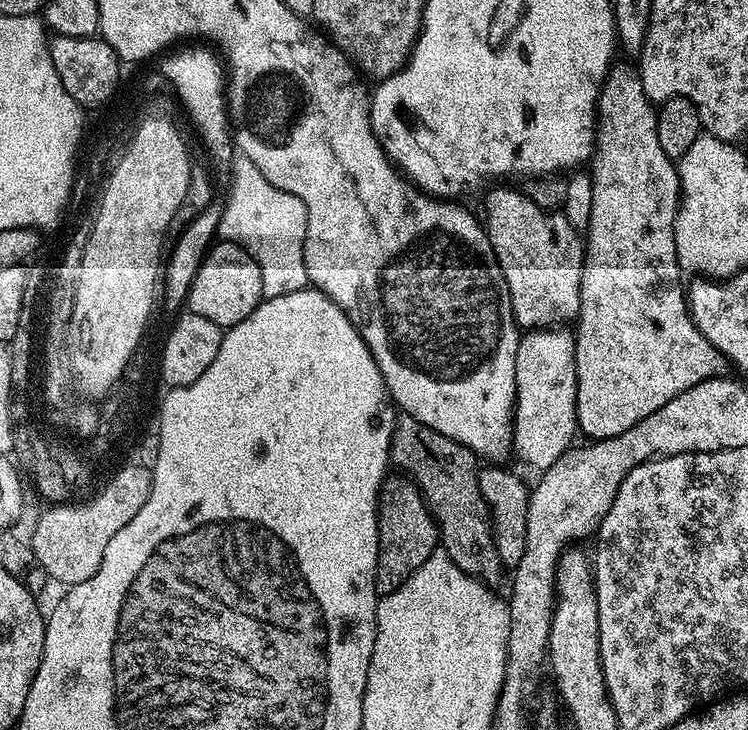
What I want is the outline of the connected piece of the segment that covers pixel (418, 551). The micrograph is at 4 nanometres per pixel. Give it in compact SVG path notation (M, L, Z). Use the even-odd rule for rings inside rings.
M419 490L412 492L387 492L381 491L378 496L378 511L376 524L380 528L380 549L378 550L378 562L376 563L376 595L377 597L390 594L402 586L406 578L414 574L430 558L438 548L438 529L432 513L428 511L428 505L424 502L424 496Z

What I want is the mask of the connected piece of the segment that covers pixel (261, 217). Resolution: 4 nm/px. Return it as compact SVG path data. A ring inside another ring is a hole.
M240 158L232 165L228 201L223 201L218 236L221 241L239 244L258 262L262 270L262 290L265 300L282 294L294 294L309 287L304 261L304 235L308 229L308 211L298 198L278 190L254 166L254 162Z

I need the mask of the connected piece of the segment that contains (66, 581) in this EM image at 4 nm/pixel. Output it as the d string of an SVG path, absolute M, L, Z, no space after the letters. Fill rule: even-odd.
M139 462L128 467L127 472L115 473L111 479L89 504L80 502L75 506L56 506L48 510L30 535L35 563L44 567L63 586L86 582L100 569L102 554L106 554L110 538L114 538L114 534L142 510L152 489L152 473Z

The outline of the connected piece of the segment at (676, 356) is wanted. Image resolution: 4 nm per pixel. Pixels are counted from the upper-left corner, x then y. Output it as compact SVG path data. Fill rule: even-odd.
M613 66L608 69L608 76L604 79L604 84L600 88L600 98L596 105L596 142L594 145L594 151L590 157L590 175L593 182L593 209L590 212L589 224L586 229L586 243L584 245L584 265L582 266L582 282L580 283L580 314L578 317L578 323L574 328L574 335L576 338L576 423L581 433L585 432L585 437L592 440L605 440L611 436L617 436L622 434L626 430L630 430L630 426L634 426L638 422L642 422L642 418L650 418L650 414L654 414L654 410L658 410L662 406L666 406L666 402L670 402L670 398L674 398L678 394L682 394L686 390L690 390L690 386L698 386L698 382L703 380L710 380L713 376L724 376L726 370L726 359L724 355L712 345L703 334L696 329L696 324L693 323L688 302L686 299L686 284L680 281L682 277L682 265L678 254L676 253L676 211L680 209L680 174L677 165L669 158L668 155L662 150L661 143L658 142L658 130L656 129L656 114L658 108L657 105L646 94L646 90L642 86L639 75L635 71L632 72L628 68L619 68L619 66Z

